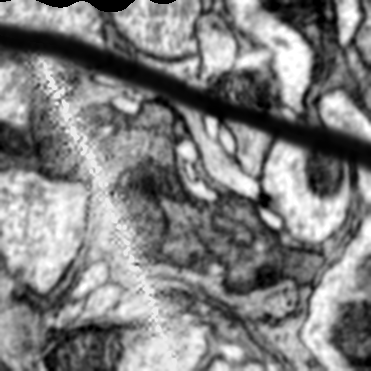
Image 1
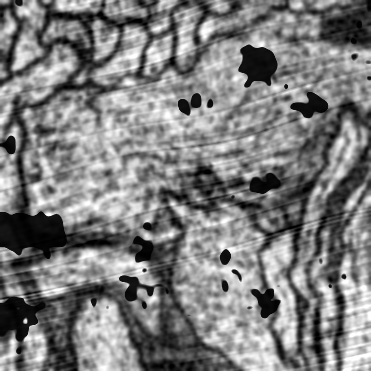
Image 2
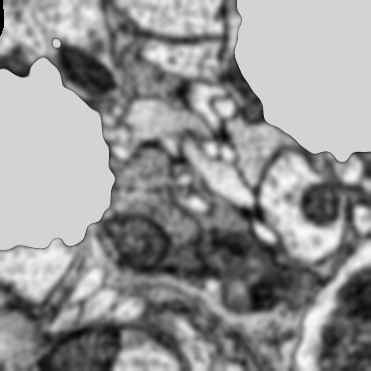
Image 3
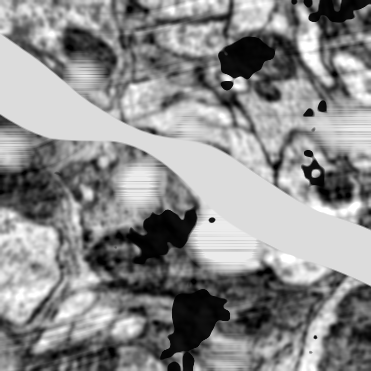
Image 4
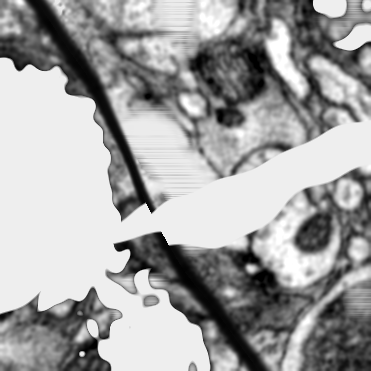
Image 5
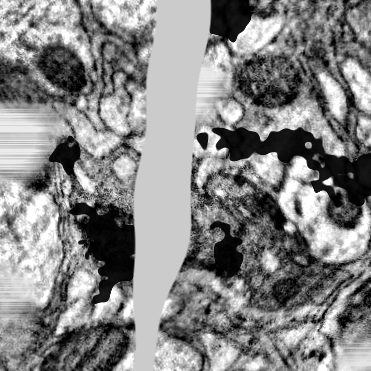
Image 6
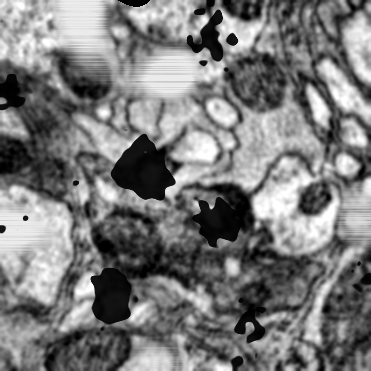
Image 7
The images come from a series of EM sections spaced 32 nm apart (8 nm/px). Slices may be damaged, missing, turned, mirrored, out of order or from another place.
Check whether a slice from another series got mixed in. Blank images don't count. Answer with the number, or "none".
2

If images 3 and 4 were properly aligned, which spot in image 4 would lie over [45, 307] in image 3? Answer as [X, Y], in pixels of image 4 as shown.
[26, 327]

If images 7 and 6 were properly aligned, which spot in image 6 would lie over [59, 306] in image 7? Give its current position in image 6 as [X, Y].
[55, 308]

